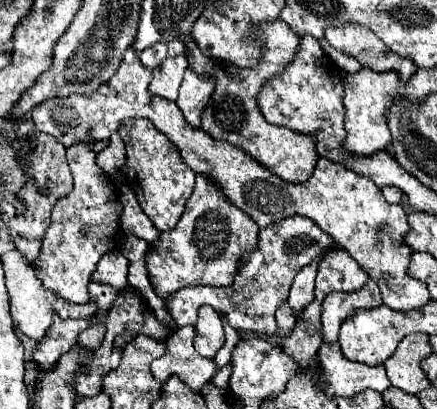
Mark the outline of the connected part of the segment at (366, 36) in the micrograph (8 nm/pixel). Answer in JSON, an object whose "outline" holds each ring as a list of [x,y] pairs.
{"outline":[[[350,23],[344,27],[328,27],[324,37],[334,49],[358,59],[362,67],[378,73],[394,71],[402,83],[406,83],[414,73],[414,61],[400,57],[382,45],[382,41],[370,29],[366,29],[366,25]]]}

